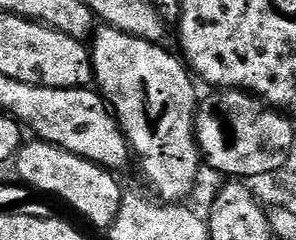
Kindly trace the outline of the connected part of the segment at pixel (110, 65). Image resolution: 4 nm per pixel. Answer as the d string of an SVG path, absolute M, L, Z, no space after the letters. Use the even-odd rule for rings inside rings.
M102 24L92 35L89 51L94 65L94 82L122 127L126 141L136 155L136 166L138 162L143 176L150 181L151 188L159 194L157 197L163 203L178 204L189 199L192 194L200 167L198 141L194 138L194 112L200 101L200 94L194 91L195 79L185 61L177 53L169 54L164 47L165 45L157 42L149 42Z

